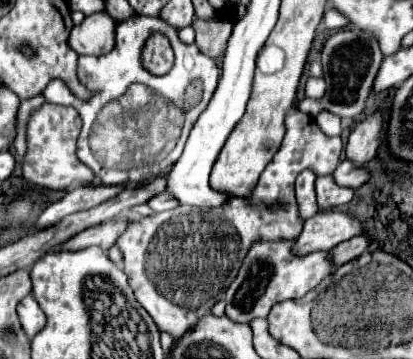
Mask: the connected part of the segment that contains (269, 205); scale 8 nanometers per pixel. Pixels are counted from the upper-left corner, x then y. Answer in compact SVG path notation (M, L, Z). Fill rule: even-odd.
M292 109L286 115L284 125L286 125L286 137L282 141L282 147L262 171L252 195L244 199L236 197L232 201L228 199L222 207L214 207L214 209L178 207L172 211L142 217L140 221L130 221L126 231L116 239L116 245L124 255L124 273L128 275L128 283L134 289L138 303L150 313L158 329L170 333L174 341L182 339L202 317L210 315L214 303L218 303L224 297L224 291L238 275L242 261L248 249L252 247L252 243L298 237L304 225L296 213L296 199L294 199L294 181L298 173L302 173L304 169L312 169L316 177L324 177L334 171L334 165L338 165L342 153L342 139L324 135L316 125L314 117Z

